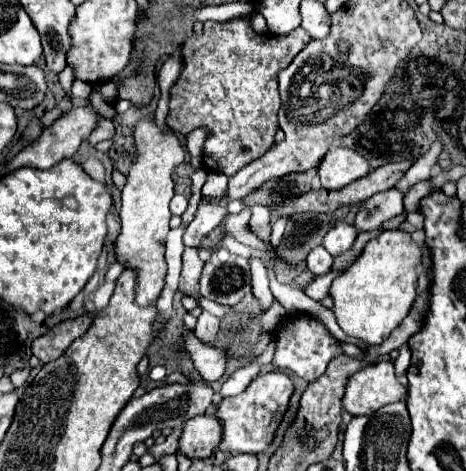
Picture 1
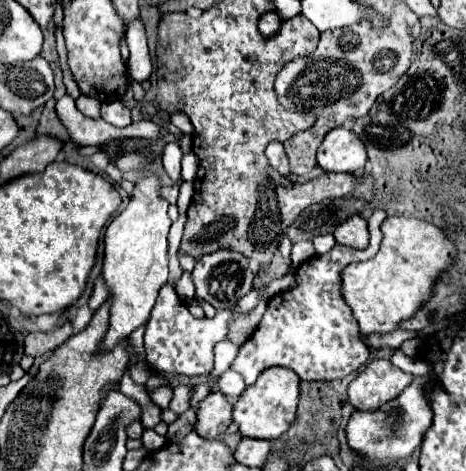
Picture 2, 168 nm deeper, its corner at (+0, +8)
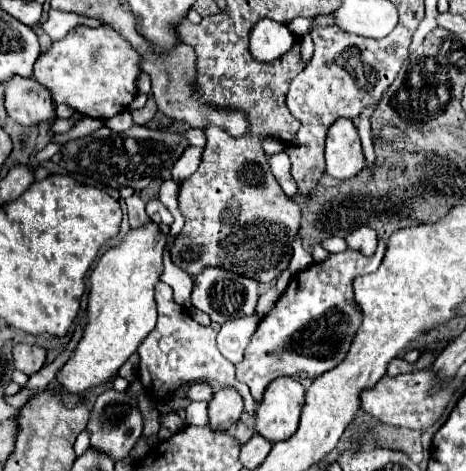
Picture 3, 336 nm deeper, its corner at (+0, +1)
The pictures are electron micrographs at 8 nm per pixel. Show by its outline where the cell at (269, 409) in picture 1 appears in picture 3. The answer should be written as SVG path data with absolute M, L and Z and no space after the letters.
M279 377L271 381L269 387L265 389L263 401L255 409L255 433L265 437L271 443L289 439L297 431L299 413L301 413L303 403L305 403L305 389L299 381L295 381L293 377Z

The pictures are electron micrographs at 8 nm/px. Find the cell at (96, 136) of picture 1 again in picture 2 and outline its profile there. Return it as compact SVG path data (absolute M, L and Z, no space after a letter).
M79 96L79 98L75 100L75 104L77 104L77 108L79 108L83 114L87 114L89 118L99 118L99 106L101 106L101 102L99 102L97 98Z

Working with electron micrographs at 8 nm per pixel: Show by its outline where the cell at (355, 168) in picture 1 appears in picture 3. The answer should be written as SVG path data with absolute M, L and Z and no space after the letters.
M337 119L327 131L325 173L333 179L347 181L365 167L365 157L355 125L349 119Z

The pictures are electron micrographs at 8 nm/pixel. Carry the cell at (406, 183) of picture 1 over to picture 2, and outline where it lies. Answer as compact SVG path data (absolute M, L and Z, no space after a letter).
M375 210L368 222L369 245L365 250L355 250L343 244L335 244L333 250L321 256L313 256L295 268L295 288L275 294L257 332L239 348L231 370L245 378L245 384L255 384L257 376L273 366L285 366L299 374L301 380L337 380L355 372L369 358L369 348L361 342L357 320L341 294L341 272L353 264L369 260L377 254L383 232L381 224L387 218L383 210Z

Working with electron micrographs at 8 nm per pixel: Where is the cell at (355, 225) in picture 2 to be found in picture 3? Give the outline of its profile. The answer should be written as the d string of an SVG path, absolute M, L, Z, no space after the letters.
M359 227L345 237L347 249L359 251L363 255L373 255L377 249L377 233L371 227Z

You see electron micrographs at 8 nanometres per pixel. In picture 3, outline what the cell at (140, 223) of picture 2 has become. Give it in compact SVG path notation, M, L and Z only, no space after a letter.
M155 221L131 227L121 243L107 249L93 269L89 293L89 321L71 359L57 373L59 383L69 393L83 393L101 385L137 351L139 343L155 329L155 287L163 275L165 235Z

